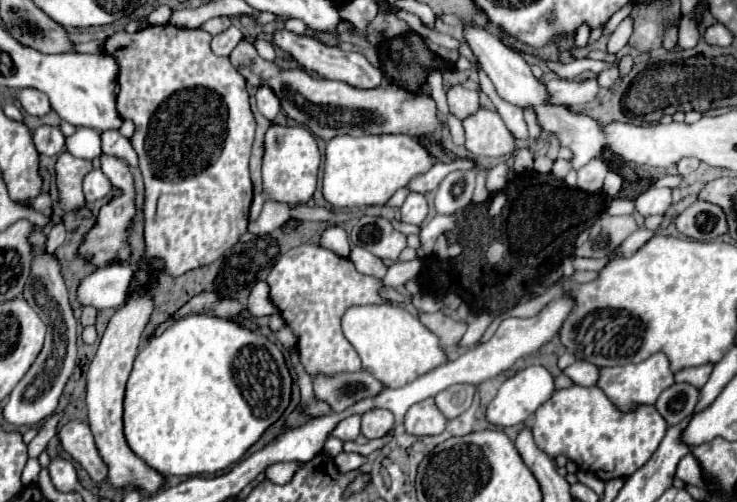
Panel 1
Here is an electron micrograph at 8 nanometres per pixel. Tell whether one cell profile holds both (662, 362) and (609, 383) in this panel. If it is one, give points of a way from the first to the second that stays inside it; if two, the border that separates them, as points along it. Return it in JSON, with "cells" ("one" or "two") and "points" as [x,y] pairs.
{"cells":"one","points":[[654,359],[630,377]]}

